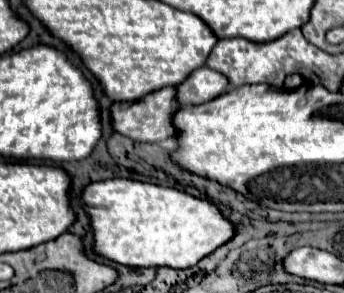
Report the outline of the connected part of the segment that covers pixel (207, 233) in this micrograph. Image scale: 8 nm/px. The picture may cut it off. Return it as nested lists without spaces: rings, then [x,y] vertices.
[[[108,179],[90,183],[82,201],[92,219],[96,253],[130,267],[188,269],[236,235],[236,225],[216,203],[166,185]]]

